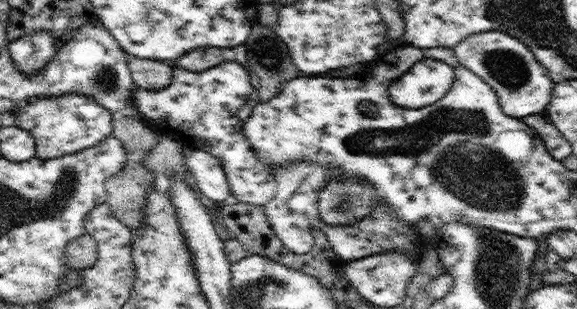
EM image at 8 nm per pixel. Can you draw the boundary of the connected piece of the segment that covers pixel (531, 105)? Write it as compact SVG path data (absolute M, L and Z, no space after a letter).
M488 30L466 36L452 49L461 65L494 89L504 114L521 119L546 110L552 98L554 76L521 40L498 30Z

